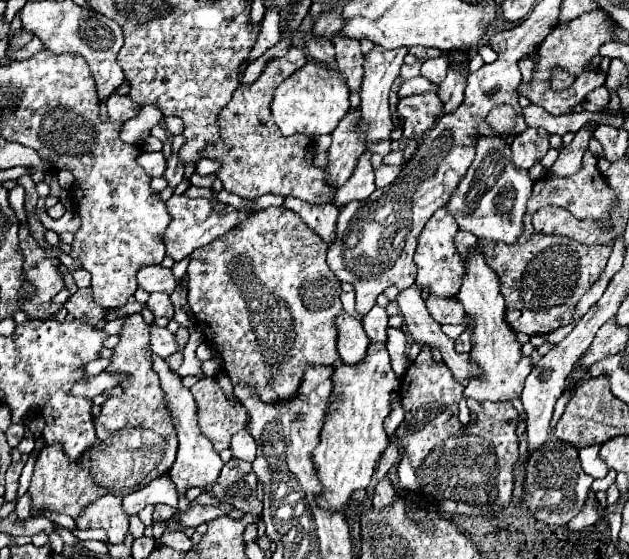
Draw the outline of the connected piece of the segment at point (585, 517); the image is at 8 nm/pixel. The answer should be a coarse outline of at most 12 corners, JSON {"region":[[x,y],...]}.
{"region":[[590,493],[582,511],[568,523],[580,531],[600,519],[596,497]]}

